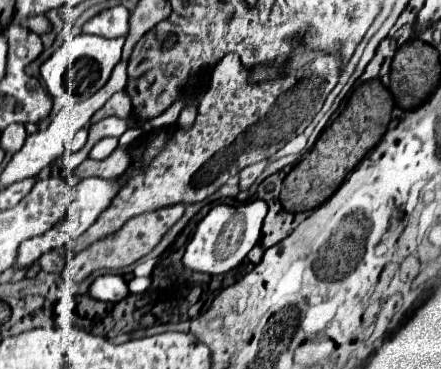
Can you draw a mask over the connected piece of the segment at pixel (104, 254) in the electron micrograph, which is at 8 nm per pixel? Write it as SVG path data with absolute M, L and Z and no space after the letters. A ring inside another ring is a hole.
M175 205L175 207L167 207L163 211L151 211L151 215L141 215L139 219L131 219L131 223L127 223L127 227L123 227L123 231L119 231L119 235L107 237L99 243L93 243L87 251L81 251L75 259L67 261L67 267L63 271L63 277L73 281L73 283L81 283L85 281L93 271L99 269L121 269L127 267L135 261L139 261L141 257L145 257L147 253L151 253L157 243L161 241L161 237L183 217L185 207L183 205Z

